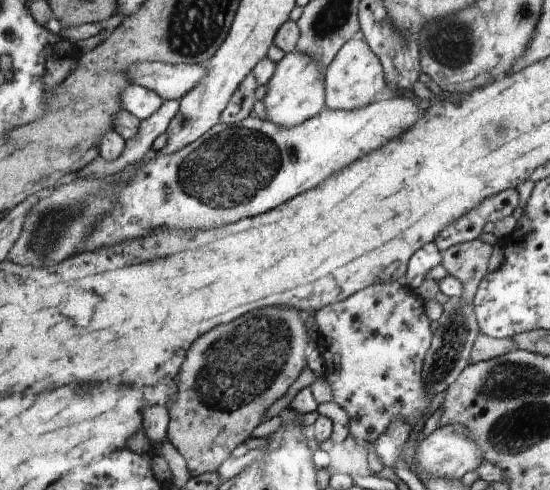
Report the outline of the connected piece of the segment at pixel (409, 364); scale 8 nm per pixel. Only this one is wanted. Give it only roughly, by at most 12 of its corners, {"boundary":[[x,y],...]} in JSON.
{"boundary":[[375,283],[318,311],[361,450],[421,418],[426,302]]}

